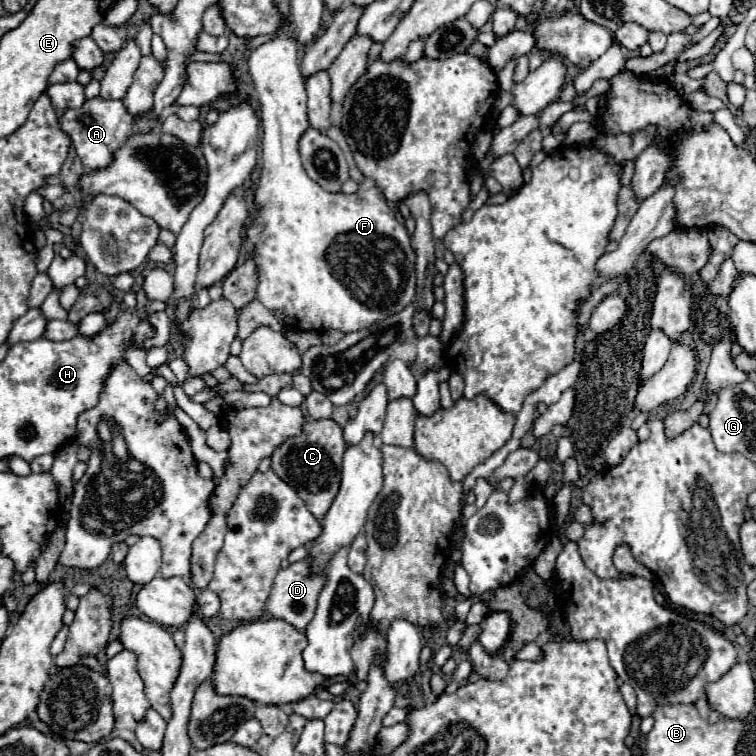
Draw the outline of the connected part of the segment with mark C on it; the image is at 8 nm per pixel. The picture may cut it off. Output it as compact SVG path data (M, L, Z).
M308 420L300 436L288 438L272 452L272 470L298 492L312 516L322 520L340 488L344 450L346 442L342 440L342 428L334 420Z

